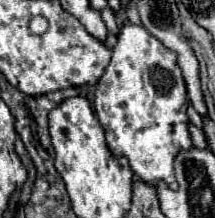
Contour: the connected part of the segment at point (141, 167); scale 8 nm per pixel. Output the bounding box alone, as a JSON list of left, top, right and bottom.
[94,22,192,188]

